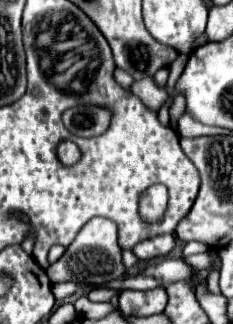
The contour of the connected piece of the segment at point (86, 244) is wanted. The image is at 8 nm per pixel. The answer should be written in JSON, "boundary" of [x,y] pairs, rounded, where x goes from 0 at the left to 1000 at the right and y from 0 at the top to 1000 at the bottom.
{"boundary":[[[395,673],[326,728],[326,741],[283,765],[266,796],[197,833],[223,870],[343,870],[429,883],[472,864],[541,858],[541,827],[524,815],[524,772],[506,759],[506,698],[472,673]]]}

